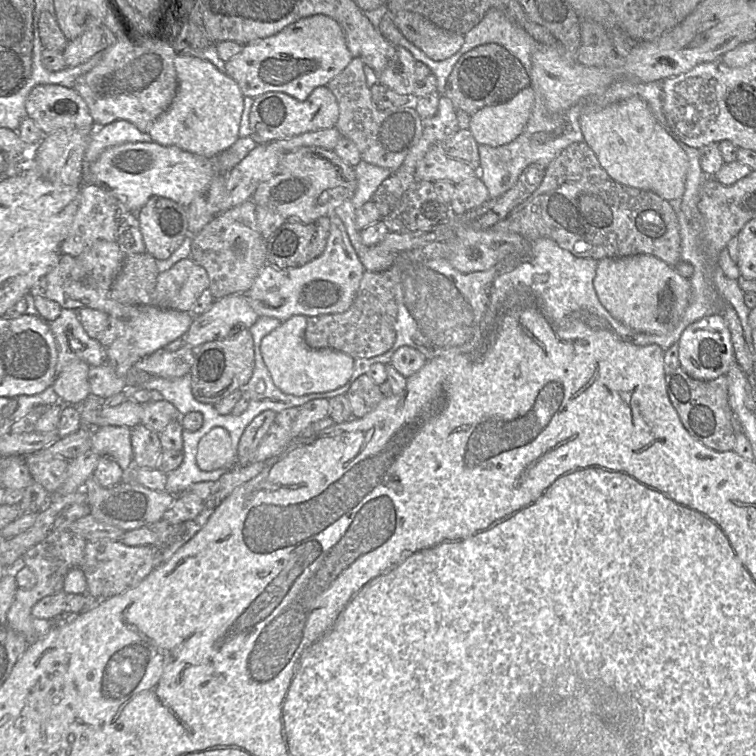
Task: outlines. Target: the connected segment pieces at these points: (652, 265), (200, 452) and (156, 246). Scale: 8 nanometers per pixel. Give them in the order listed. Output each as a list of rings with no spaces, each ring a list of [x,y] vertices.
[[[647,254],[599,260],[593,285],[601,304],[615,319],[636,331],[657,335],[667,334],[678,325],[691,297],[689,278]]]
[[[214,427],[198,444],[196,463],[202,471],[232,468],[237,464],[237,454],[232,448],[229,432],[223,427]]]
[[[150,197],[138,220],[146,252],[156,260],[168,259],[189,234],[187,208],[165,197]]]

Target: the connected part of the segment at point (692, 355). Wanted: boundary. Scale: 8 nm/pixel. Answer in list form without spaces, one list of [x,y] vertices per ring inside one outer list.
[[[708,315],[688,325],[678,341],[678,356],[680,368],[694,379],[713,380],[726,375],[735,358],[731,334],[723,316]]]

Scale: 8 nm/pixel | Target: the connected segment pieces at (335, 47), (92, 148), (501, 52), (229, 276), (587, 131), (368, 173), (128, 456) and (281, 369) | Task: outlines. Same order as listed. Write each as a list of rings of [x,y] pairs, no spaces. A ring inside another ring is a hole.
[[[317,14],[302,18],[272,36],[244,45],[239,54],[225,62],[225,73],[236,81],[244,97],[256,98],[268,92],[283,92],[304,101],[316,87],[326,86],[339,75],[352,58],[341,26],[332,18]]]
[[[116,120],[103,126],[97,126],[91,134],[83,160],[83,183],[95,184],[90,166],[107,148],[135,142],[152,142],[148,133],[140,131],[126,120]]]
[[[489,43],[475,47],[460,57],[447,80],[444,95],[450,99],[456,111],[463,111],[472,116],[484,107],[509,101],[519,91],[529,86],[530,76],[522,63],[503,46]]]
[[[253,200],[218,213],[193,236],[190,257],[206,270],[215,300],[235,293],[246,294],[267,263],[267,240],[259,232]]]
[[[633,96],[596,111],[583,112],[579,123],[584,142],[615,181],[654,192],[667,201],[682,196],[688,170],[687,155],[656,121],[642,98]]]
[[[362,159],[354,167],[354,170],[357,187],[350,201],[355,209],[358,209],[372,199],[377,188],[392,174],[392,171]]]
[[[104,426],[92,431],[92,449],[100,456],[114,459],[121,469],[134,467],[131,446],[132,429],[119,426]]]
[[[294,315],[261,340],[261,355],[273,383],[283,393],[303,396],[328,392],[345,385],[353,373],[354,358],[333,349],[313,349],[304,339],[307,317]]]

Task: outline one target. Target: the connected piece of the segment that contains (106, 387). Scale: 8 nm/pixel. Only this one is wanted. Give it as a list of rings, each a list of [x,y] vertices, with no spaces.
[[[108,361],[97,367],[90,367],[88,382],[91,395],[103,399],[127,390],[126,379],[118,377],[115,364]]]

